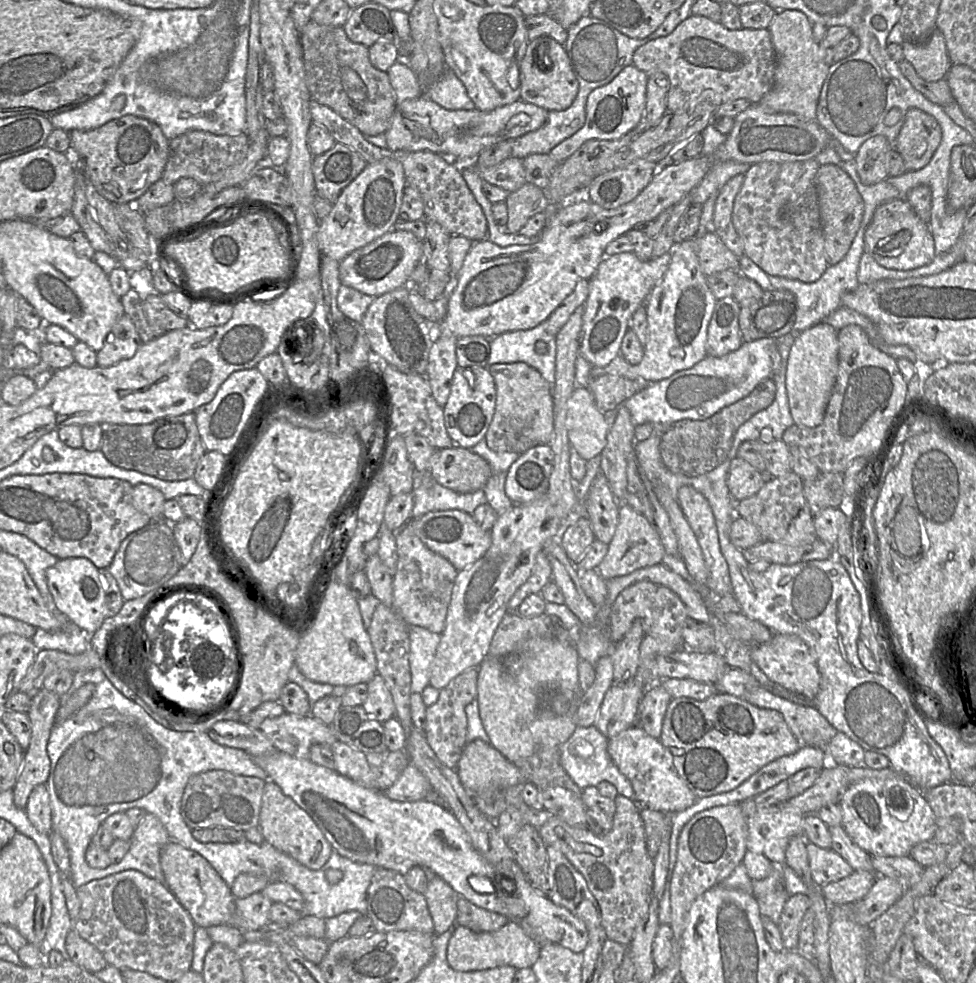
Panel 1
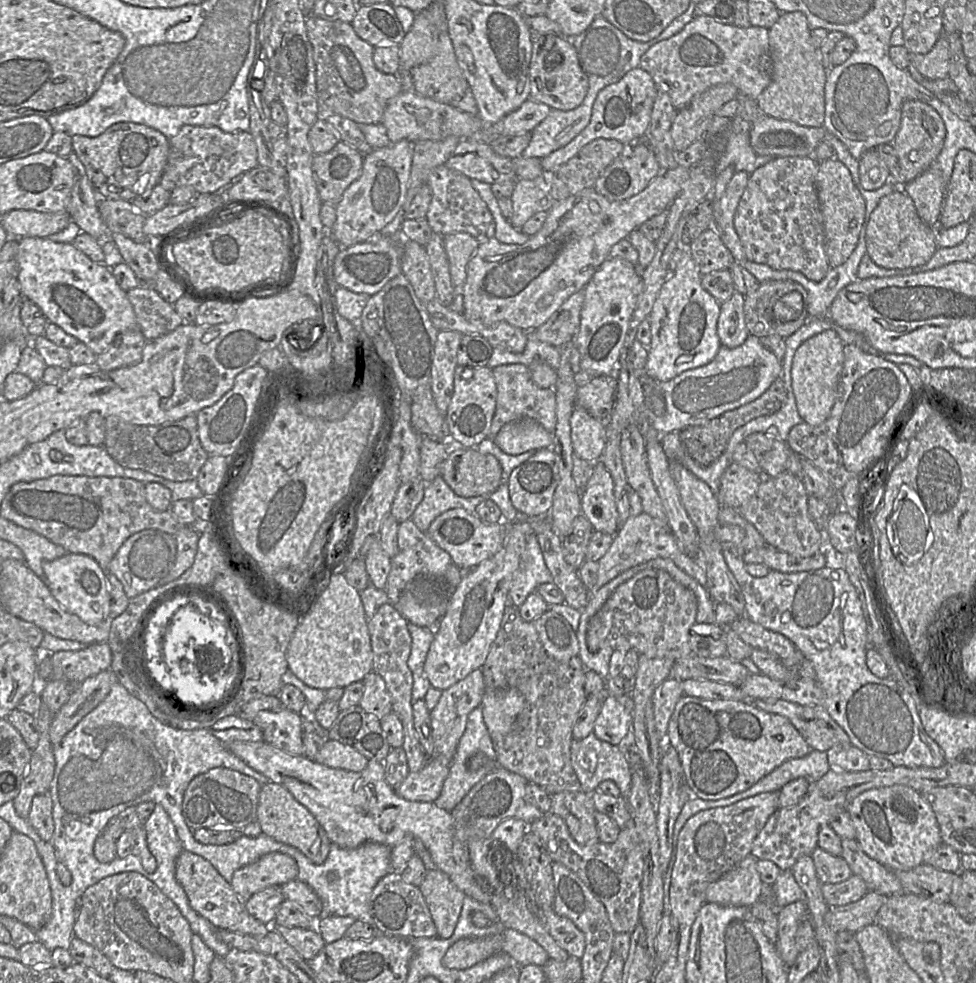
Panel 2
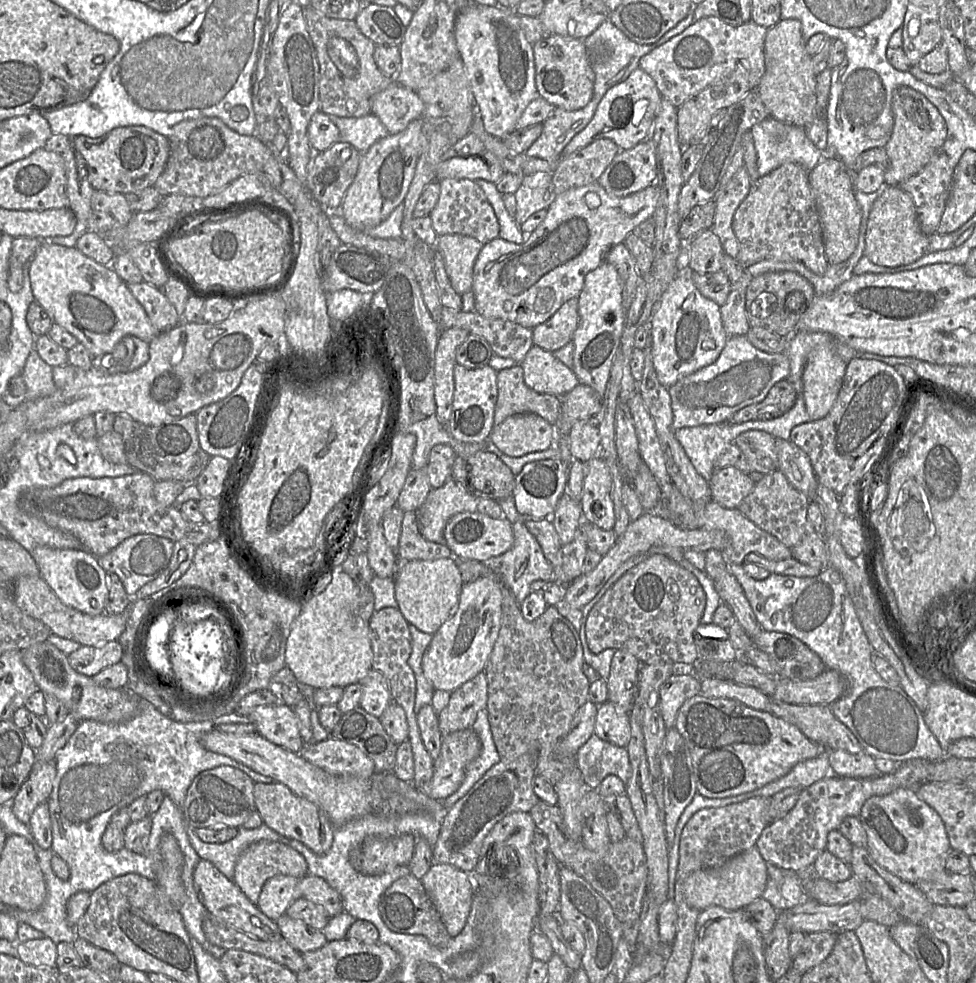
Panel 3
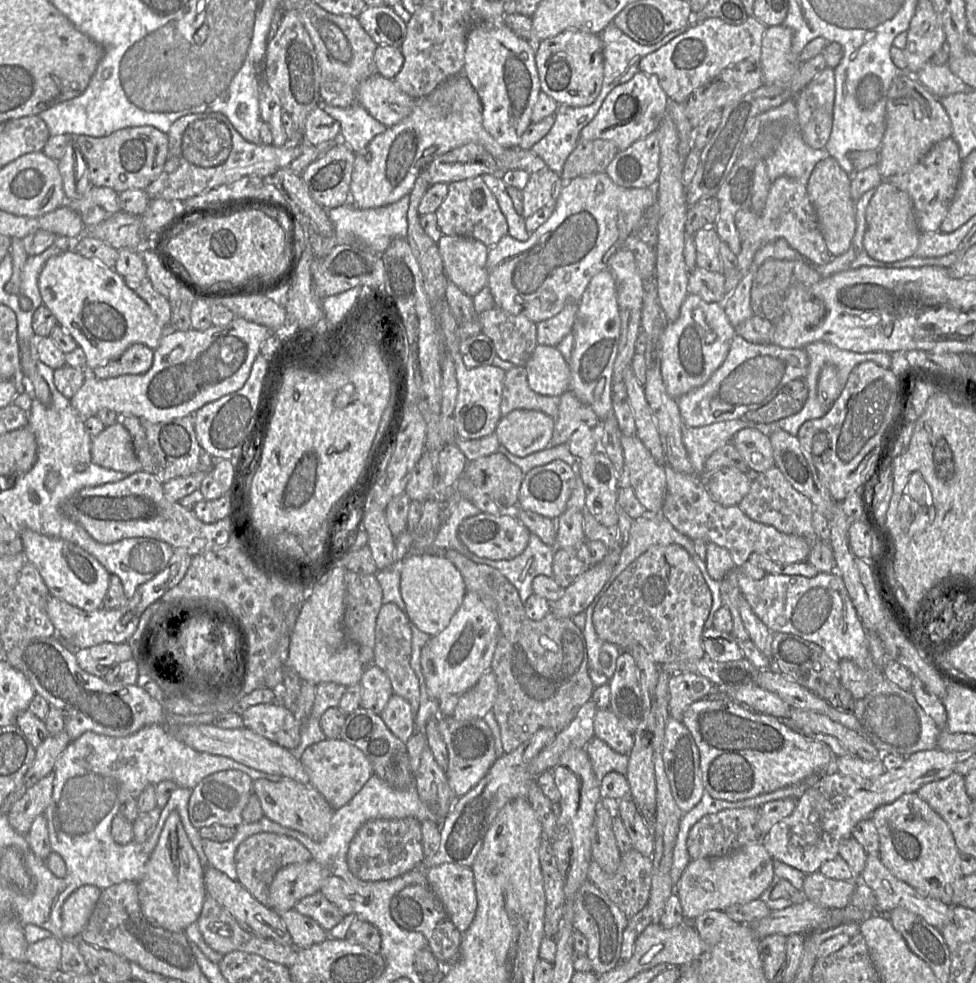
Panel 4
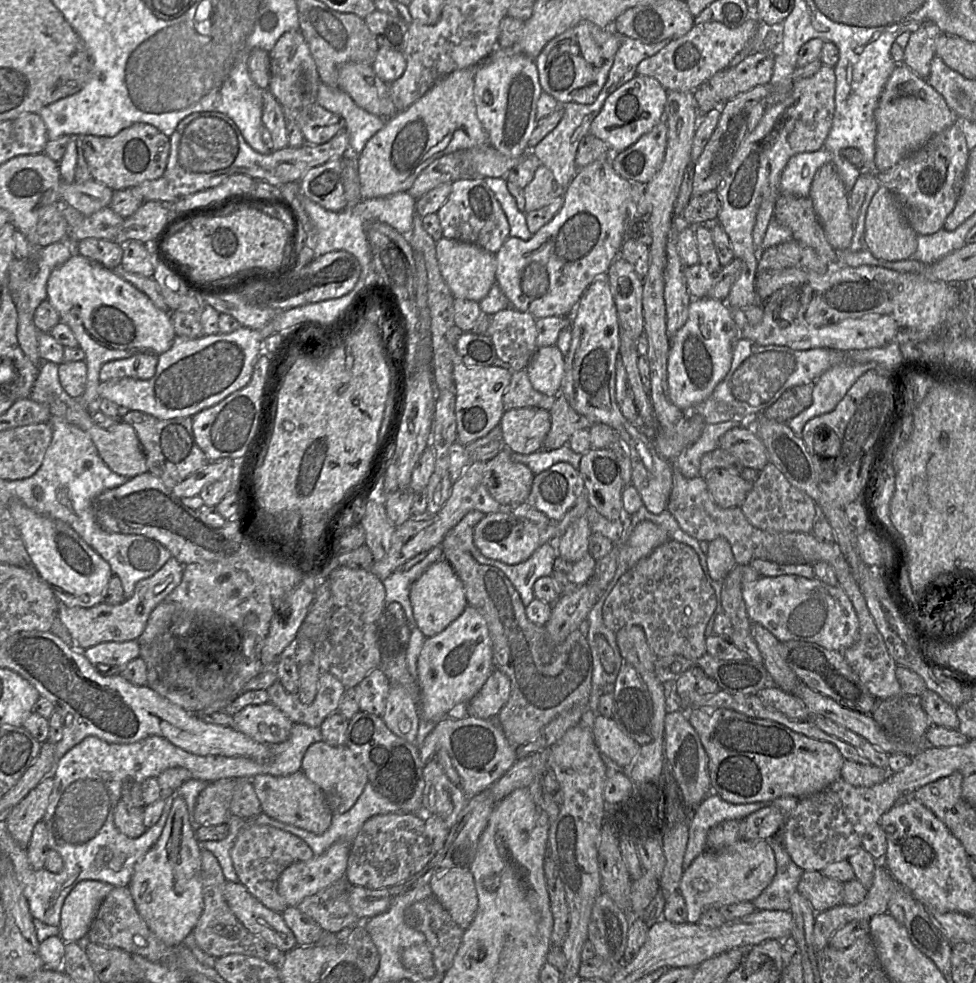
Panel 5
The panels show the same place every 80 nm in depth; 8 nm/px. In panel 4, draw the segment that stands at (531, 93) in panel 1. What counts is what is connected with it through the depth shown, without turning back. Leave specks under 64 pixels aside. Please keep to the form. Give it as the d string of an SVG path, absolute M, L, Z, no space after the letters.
M570 29L535 45L541 91L559 105L584 107L599 95L604 76L603 46L599 34Z

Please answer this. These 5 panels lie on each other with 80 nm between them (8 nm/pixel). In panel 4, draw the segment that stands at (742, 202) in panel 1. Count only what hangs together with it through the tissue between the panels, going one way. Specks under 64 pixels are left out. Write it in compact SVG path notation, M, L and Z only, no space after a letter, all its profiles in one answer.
M781 176L771 182L765 207L761 214L751 209L743 209L735 214L741 250L737 255L737 265L725 275L725 292L730 295L743 276L749 271L757 251L765 244L783 238L814 267L826 265L832 260L819 227L818 217L810 201L807 185L794 178Z

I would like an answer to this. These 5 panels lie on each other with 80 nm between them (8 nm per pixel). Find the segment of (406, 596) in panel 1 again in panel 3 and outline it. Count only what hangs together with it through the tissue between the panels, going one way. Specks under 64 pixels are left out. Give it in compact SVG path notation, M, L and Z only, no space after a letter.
M416 511L404 512L397 549L399 560L436 560L450 558L453 553L447 545L425 539L418 529Z

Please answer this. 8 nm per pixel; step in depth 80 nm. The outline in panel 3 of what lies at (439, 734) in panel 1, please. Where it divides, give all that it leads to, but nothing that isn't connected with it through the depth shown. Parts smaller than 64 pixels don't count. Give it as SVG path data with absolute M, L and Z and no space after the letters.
M480 672L474 678L451 692L448 705L437 715L439 729L442 736L467 728L471 728L475 722L477 713L487 708L488 682L484 672Z

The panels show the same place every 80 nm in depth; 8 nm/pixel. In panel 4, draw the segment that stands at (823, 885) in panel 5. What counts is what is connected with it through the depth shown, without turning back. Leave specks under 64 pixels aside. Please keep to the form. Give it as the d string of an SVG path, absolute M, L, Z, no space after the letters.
M817 871L805 875L802 891L806 899L821 907L843 909L850 904L856 885L856 878L834 880Z

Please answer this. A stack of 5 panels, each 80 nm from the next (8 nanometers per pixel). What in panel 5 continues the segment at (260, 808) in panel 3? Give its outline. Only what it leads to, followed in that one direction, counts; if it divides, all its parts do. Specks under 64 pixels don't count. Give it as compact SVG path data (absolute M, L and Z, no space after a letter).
M302 771L288 776L258 774L251 780L262 811L269 817L314 834L324 833L331 825L333 811L328 805L323 791Z

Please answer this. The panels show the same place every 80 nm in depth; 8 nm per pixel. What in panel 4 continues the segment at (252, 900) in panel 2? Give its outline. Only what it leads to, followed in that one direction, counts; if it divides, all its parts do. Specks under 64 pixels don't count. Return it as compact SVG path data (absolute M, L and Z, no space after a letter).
M312 859L280 869L269 886L268 907L278 914L293 909L302 898L317 893L329 875L328 869Z

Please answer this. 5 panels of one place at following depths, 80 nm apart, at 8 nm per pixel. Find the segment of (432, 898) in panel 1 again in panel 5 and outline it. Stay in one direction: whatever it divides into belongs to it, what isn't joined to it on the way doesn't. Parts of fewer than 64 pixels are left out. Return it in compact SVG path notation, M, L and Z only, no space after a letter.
M452 868L437 874L431 880L430 887L454 922L466 930L478 908L478 896L470 868Z

